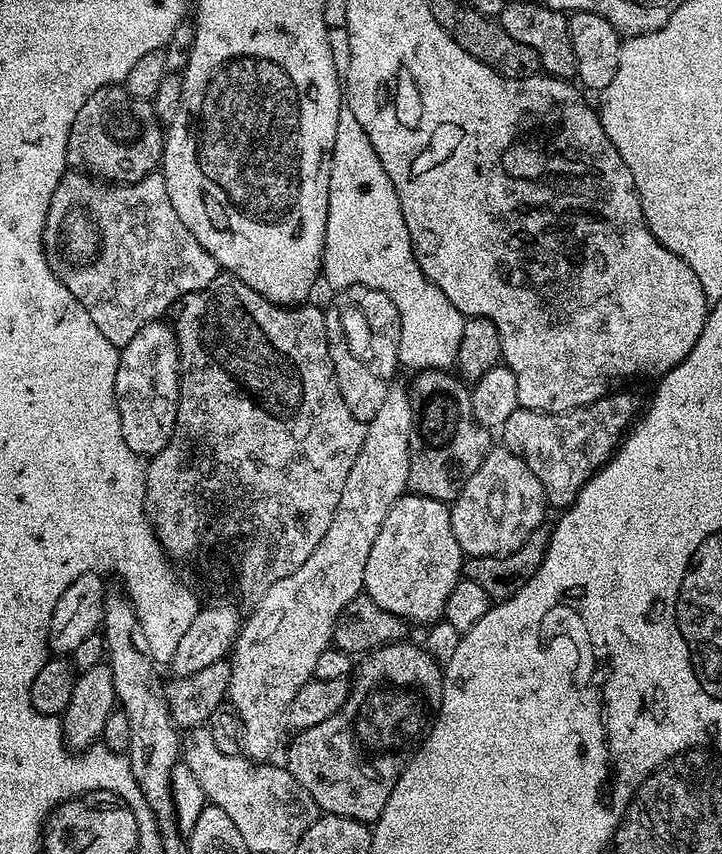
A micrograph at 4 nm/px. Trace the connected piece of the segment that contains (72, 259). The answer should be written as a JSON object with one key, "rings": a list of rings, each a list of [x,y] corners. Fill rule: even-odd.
{"rings":[[[80,170],[69,171],[50,198],[50,210],[44,223],[44,253],[62,286],[66,286],[66,290],[82,302],[86,314],[94,318],[94,326],[102,330],[102,338],[110,338],[117,346],[130,342],[151,320],[161,319],[163,312],[186,294],[210,286],[218,275],[216,259],[186,226],[182,226],[182,218],[174,214],[170,194],[166,194],[166,182],[159,171],[133,184],[119,186]]]}

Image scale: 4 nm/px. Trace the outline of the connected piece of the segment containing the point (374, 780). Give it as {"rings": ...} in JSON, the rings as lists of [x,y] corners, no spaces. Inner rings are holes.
{"rings":[[[408,643],[387,644],[367,653],[351,677],[348,697],[338,714],[330,714],[326,722],[318,722],[318,726],[293,735],[286,767],[308,791],[321,813],[375,825],[386,802],[390,802],[390,794],[404,767],[415,757],[442,698],[444,674],[441,665],[436,664],[419,643]]]}

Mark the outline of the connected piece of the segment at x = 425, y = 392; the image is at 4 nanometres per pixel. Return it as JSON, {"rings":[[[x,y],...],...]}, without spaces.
{"rings":[[[426,368],[417,371],[410,383],[413,414],[407,491],[445,502],[455,500],[494,444],[493,433],[474,418],[469,385],[452,374],[448,370]]]}

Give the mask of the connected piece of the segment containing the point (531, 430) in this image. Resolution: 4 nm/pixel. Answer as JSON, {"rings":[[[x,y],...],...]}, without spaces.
{"rings":[[[616,390],[569,412],[535,412],[519,407],[506,418],[503,447],[509,448],[538,478],[549,505],[563,510],[574,502],[585,482],[611,458],[638,416],[636,400],[628,390]]]}

